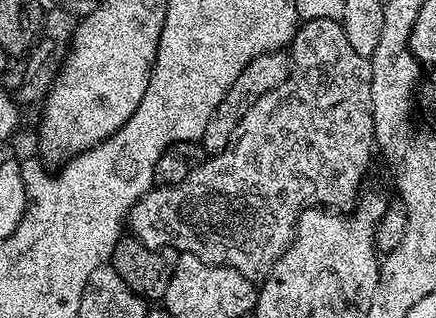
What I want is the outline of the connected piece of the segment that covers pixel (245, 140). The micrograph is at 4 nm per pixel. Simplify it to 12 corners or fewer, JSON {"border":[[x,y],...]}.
{"border":[[307,19],[233,140],[132,238],[257,281],[375,155],[369,59]]}

